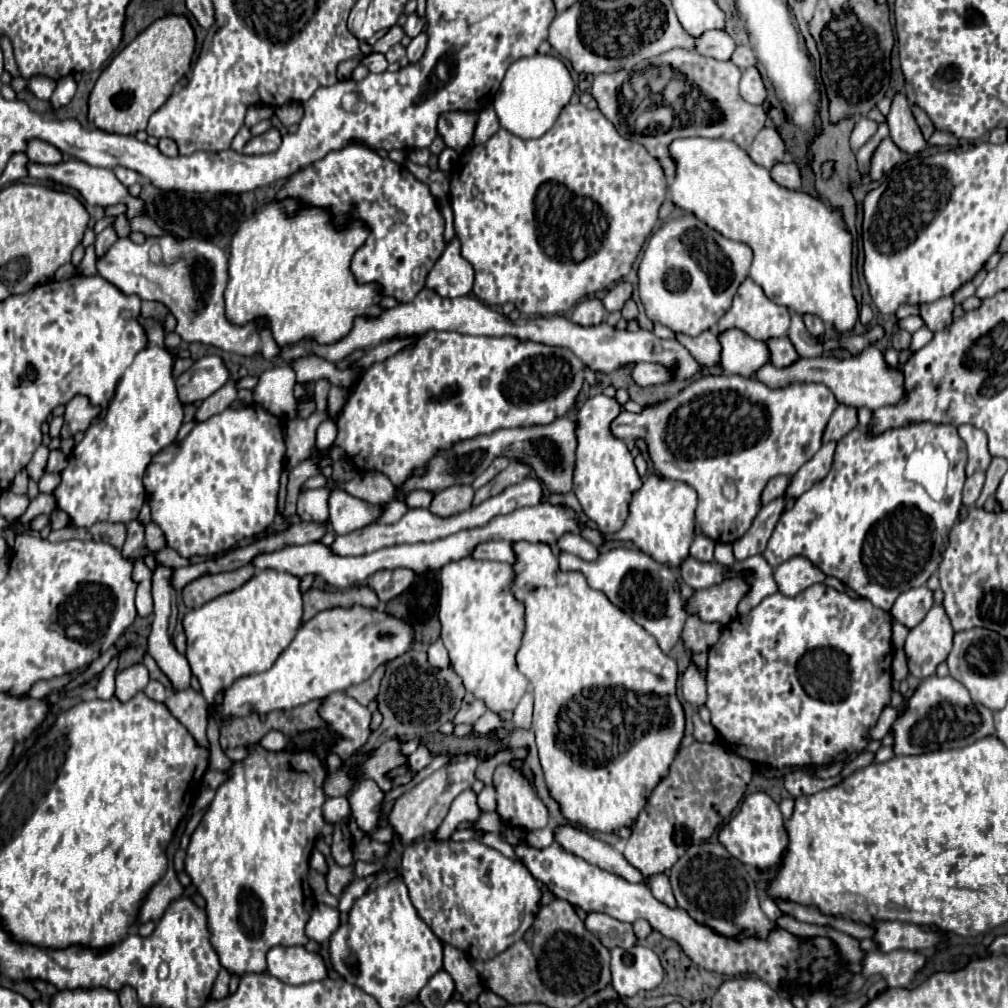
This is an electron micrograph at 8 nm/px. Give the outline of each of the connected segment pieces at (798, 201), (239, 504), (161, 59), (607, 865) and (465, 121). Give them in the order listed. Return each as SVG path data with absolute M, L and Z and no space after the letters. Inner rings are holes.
M678 138L678 140L674 140L670 144L668 150L670 150L670 158L676 162L676 176L674 176L674 182L670 184L670 200L672 200L672 204L686 210L686 212L696 214L696 218L700 218L704 224L708 224L710 228L714 228L722 236L748 244L752 248L752 252L754 252L754 260L752 260L752 266L750 266L750 278L764 290L764 294L772 302L776 302L780 306L786 306L786 308L794 310L794 312L798 312L798 314L816 314L824 322L832 320L832 324L834 324L834 328L838 332L848 332L848 330L854 328L854 324L858 322L858 306L856 306L856 300L852 296L852 276L850 276L850 270L852 270L852 236L842 228L840 214L836 210L830 212L824 202L812 198L810 194L804 194L800 190L788 190L788 188L782 188L782 186L774 184L770 172L764 166L758 166L756 162L752 162L752 158L748 158L748 154L740 146L736 146L734 142L710 140L710 138Z
M244 406L240 410L224 410L212 418L208 418L206 422L200 422L192 428L192 432L184 438L184 442L180 444L172 444L168 448L164 448L160 454L156 454L146 470L146 476L144 476L144 488L148 494L152 494L150 498L150 506L152 506L152 520L164 530L164 536L166 536L166 542L170 548L174 548L180 556L184 558L190 558L190 556L208 556L208 554L216 554L220 550L226 550L230 548L232 544L238 542L238 538L248 538L248 536L254 536L254 534L260 534L264 532L272 520L274 520L274 514L276 514L276 496L278 496L278 486L280 486L280 476L284 468L284 452L286 452L286 446L284 446L283 435L283 421L280 418L274 418L272 414L268 414L262 406Z
M166 16L156 20L102 70L90 92L88 124L92 128L124 136L146 130L148 118L164 106L174 84L188 72L192 54L194 30L184 16Z
M572 824L556 826L554 828L554 838L560 842L560 846L564 850L584 858L590 864L600 866L606 872L614 872L614 874L626 878L628 882L640 882L642 880L642 874L636 868L632 868L620 852L616 852L606 842L590 836L588 832L580 830Z
M444 112L438 118L438 134L448 148L464 152L472 144L472 134L478 116L472 112Z

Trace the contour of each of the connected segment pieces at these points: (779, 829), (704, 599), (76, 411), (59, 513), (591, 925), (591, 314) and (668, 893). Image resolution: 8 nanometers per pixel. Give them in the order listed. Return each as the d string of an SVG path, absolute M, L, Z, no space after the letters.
M748 794L740 802L740 814L732 814L728 822L720 826L718 842L742 864L760 872L772 870L780 862L780 856L788 844L788 830L784 826L780 806L768 794Z
M742 578L726 580L724 584L712 586L708 590L696 590L686 608L690 614L698 614L704 622L728 624L732 618L736 618L736 608L748 590L750 588Z
M74 396L68 404L66 404L66 412L64 412L64 426L62 426L62 438L70 438L80 430L86 430L90 426L90 422L100 414L100 406L94 406L86 396Z
M55 509L50 517L51 529L58 530L69 525L69 516L60 509Z
M588 914L586 918L586 928L608 948L632 948L638 938L632 930L632 924L626 924L626 922L620 922L612 916L606 916L606 914Z
M588 298L574 308L572 322L580 324L580 326L594 326L604 320L604 314L606 314L604 304L598 298Z
M656 874L656 876L646 878L646 886L652 890L652 894L654 894L656 900L664 902L670 908L676 908L676 900L674 900L674 894L672 894L672 886L670 886L670 880L668 880L666 874Z

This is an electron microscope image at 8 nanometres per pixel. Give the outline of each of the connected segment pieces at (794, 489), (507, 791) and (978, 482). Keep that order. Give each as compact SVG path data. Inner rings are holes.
M836 442L822 444L822 448L814 454L814 458L808 460L808 462L790 478L790 486L788 486L788 490L786 490L786 498L798 498L798 496L804 494L806 490L810 490L816 482L824 480L826 474L828 474L828 470L832 468L834 454L836 454Z
M500 764L494 772L494 786L498 794L498 814L508 824L524 830L546 828L548 810L544 802L516 768Z
M976 472L972 474L970 478L966 478L966 484L964 484L964 492L962 492L962 504L966 508L974 506L974 502L978 500L980 492L982 492L982 486L984 486L984 472Z

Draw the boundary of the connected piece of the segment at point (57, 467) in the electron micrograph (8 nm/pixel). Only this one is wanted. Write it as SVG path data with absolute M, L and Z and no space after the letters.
M52 450L48 456L48 464L46 464L46 472L62 472L66 467L66 456L60 450Z

